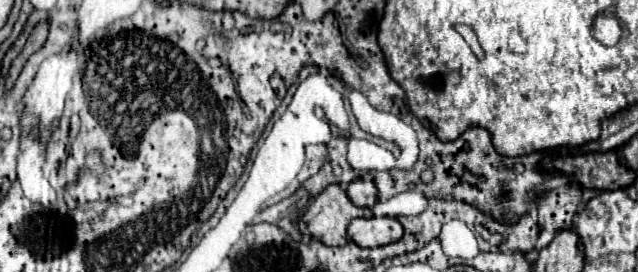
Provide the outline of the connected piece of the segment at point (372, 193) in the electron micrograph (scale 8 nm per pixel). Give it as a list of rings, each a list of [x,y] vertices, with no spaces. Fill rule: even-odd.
[[[354,180],[348,184],[346,188],[348,198],[356,204],[356,206],[366,206],[372,208],[378,200],[378,188],[372,180]]]

